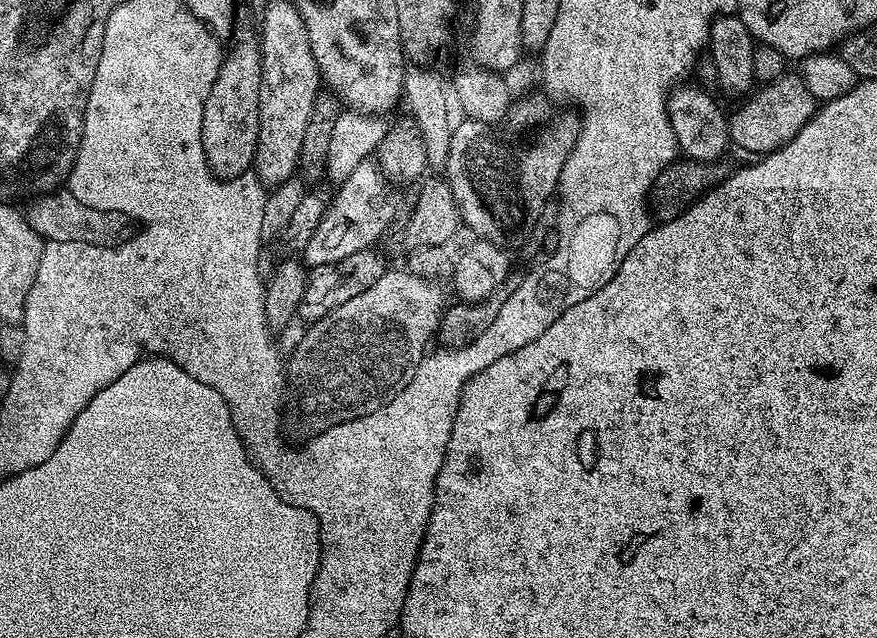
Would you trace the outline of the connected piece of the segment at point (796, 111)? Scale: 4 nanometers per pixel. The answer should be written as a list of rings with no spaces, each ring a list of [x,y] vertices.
[[[785,74],[769,84],[757,87],[728,116],[728,135],[731,143],[748,152],[767,154],[786,146],[810,122],[816,112],[818,101],[807,88],[804,77],[800,74]]]

